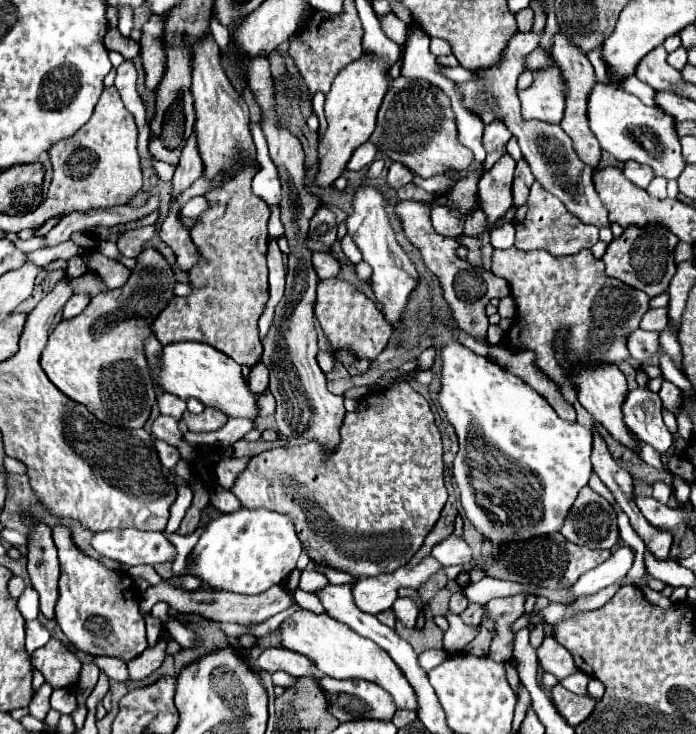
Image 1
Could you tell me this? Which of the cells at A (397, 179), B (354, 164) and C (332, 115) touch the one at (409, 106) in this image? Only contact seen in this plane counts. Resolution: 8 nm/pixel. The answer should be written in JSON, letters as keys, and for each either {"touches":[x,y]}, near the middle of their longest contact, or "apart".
{"A":{"touches":[405,166]},"B":{"touches":[373,144]},"C":{"touches":[379,109]}}

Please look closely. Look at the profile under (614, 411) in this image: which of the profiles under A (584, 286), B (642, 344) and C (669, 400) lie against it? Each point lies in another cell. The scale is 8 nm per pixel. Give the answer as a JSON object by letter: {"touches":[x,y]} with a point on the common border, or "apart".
{"A":{"touches":[585,366]},"B":"apart","C":"apart"}

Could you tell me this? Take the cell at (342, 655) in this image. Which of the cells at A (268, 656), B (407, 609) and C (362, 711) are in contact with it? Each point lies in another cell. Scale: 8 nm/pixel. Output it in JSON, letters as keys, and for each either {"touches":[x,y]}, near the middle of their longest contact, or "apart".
{"A":{"touches":[302,655]},"B":"apart","C":{"touches":[364,680]}}

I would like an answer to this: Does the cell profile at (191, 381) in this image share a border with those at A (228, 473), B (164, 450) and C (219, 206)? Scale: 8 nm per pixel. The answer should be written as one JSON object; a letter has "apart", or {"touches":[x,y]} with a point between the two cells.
{"A":"apart","B":"apart","C":{"touches":[207,344]}}

